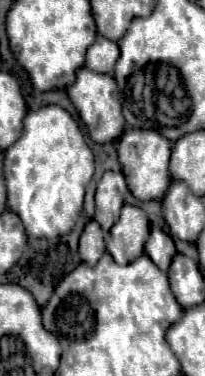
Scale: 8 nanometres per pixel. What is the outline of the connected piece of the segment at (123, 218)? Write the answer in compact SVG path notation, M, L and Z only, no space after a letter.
M125 204L121 208L119 220L111 228L107 252L113 256L117 264L129 264L143 254L147 236L149 236L147 214L137 206Z

